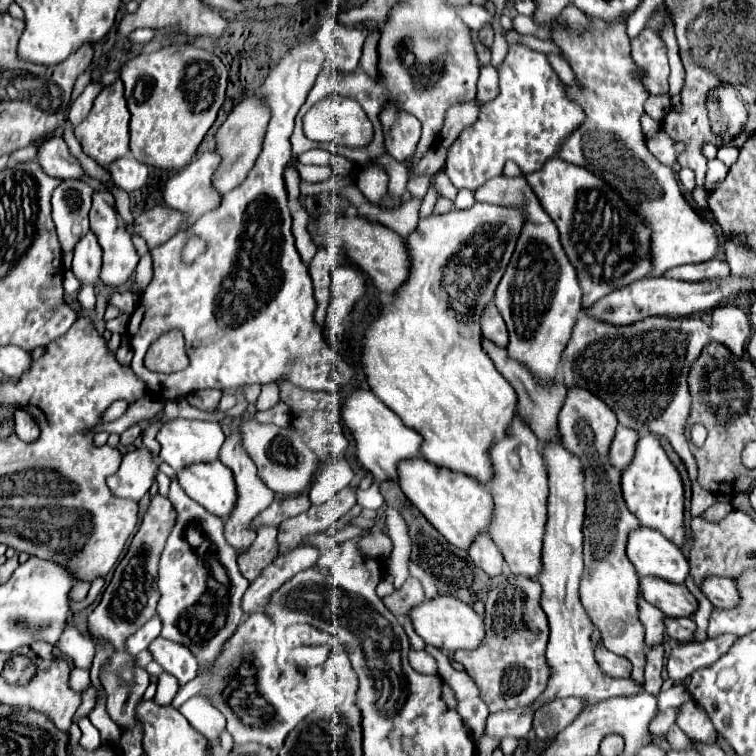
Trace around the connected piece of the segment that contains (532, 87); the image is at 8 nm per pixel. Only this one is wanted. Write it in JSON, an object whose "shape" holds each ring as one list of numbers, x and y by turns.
{"shape":[[513,44,497,72,501,84,499,96,481,106,477,122,465,128,447,150,443,172,455,188,475,192,489,178,499,176,507,160,513,160,525,174,539,170,585,118,583,110,567,100,565,84,557,78,545,54]]}

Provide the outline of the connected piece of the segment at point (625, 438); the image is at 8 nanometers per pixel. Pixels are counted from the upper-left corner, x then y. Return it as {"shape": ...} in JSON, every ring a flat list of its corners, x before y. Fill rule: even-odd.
{"shape":[[617,426,613,444,609,448,609,462,615,464,615,468,623,470,631,462,631,458,633,458,637,440,639,440,639,434,635,430,625,428,625,426]]}

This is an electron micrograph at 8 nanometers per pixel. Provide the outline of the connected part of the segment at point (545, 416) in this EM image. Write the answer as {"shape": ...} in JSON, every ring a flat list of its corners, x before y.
{"shape":[[483,340,483,348,489,354,489,358,495,362,495,368,505,376,505,380,515,388,517,392,517,408,519,408,519,416,533,428,533,432,537,434,537,438,541,442,551,440,555,436,559,436,557,432,557,414,563,406,565,400,565,386,563,384,547,384,547,386,539,386,537,380,533,378,533,374,529,374,529,370,521,364,517,364,515,360,511,360,507,356,507,350,491,344,489,340]]}

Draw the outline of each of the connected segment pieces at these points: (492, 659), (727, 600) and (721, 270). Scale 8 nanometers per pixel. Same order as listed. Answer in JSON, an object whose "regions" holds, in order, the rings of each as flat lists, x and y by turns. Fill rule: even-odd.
{"regions":[[[515,576,497,584,485,600,485,640,475,650,455,652,455,660,465,666,465,672,481,690,481,700,489,706,489,712,529,706,547,686,551,674,545,662,549,628,545,612,539,610,539,596,537,580]],[[707,576,701,582,701,592,717,608,733,608,739,598,735,582,729,578,719,578,719,576]],[[713,258,709,262,701,262,701,264,685,264,685,266,677,266,669,272,665,272,667,278,677,278,677,280,707,280,707,278,717,278,717,276,729,276,729,266,727,262]]]}

